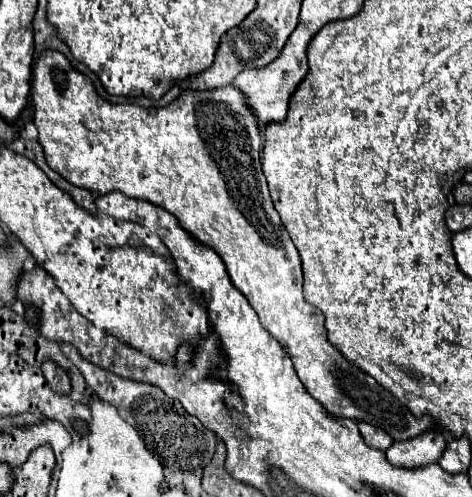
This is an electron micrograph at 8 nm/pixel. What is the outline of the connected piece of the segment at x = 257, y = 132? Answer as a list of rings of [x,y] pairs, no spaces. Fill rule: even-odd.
[[[51,49],[47,53],[39,53],[39,59],[33,63],[33,81],[31,81],[31,103],[33,103],[33,123],[39,129],[39,143],[45,151],[45,159],[47,165],[51,169],[55,169],[59,175],[63,175],[69,183],[91,189],[95,193],[109,193],[109,191],[121,191],[127,197],[133,199],[145,199],[151,201],[163,209],[167,209],[169,213],[177,215],[179,223],[183,225],[183,229],[191,231],[191,235],[195,239],[199,239],[201,243],[217,249],[219,257],[223,259],[227,273],[233,281],[233,285],[247,297],[249,305],[255,309],[255,313],[259,315],[261,325],[279,341],[279,345],[287,351],[287,355],[293,361],[293,367],[297,371],[297,377],[301,379],[303,387],[309,391],[309,395],[313,399],[317,399],[321,405],[325,405],[325,409],[337,417],[347,417],[347,419],[359,419],[359,421],[367,421],[375,427],[381,427],[385,433],[389,433],[395,441],[405,441],[411,439],[415,435],[419,435],[421,431],[433,427],[433,421],[429,417],[413,417],[395,397],[391,401],[391,393],[387,389],[383,389],[373,377],[369,377],[367,373],[363,373],[359,367],[355,367],[335,345],[331,345],[331,341],[327,339],[327,329],[325,329],[325,317],[319,309],[315,309],[313,305],[309,305],[303,299],[303,275],[301,275],[301,259],[299,253],[287,233],[287,229],[281,223],[279,213],[273,207],[273,201],[269,197],[269,189],[267,189],[267,179],[261,171],[261,129],[259,129],[259,121],[257,117],[251,113],[251,105],[247,105],[247,97],[243,97],[243,93],[239,89],[233,87],[221,87],[221,89],[211,89],[211,91],[195,91],[195,89],[187,89],[183,91],[175,101],[171,101],[165,107],[157,107],[157,109],[147,109],[147,107],[139,107],[133,103],[109,103],[105,99],[101,99],[91,83],[91,79],[87,75],[83,75],[81,71],[77,71],[75,67],[71,67],[69,59],[63,53],[51,53]]]

